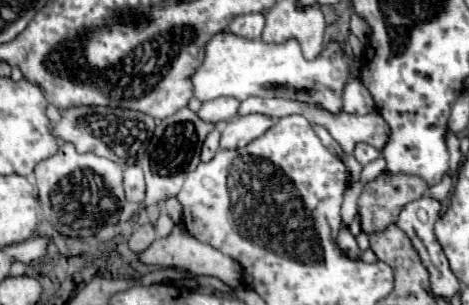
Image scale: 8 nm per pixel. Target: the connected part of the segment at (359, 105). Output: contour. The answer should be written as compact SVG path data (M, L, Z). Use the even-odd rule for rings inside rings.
M349 79L347 87L343 91L343 107L347 113L365 115L365 113L375 111L375 101L359 79Z

